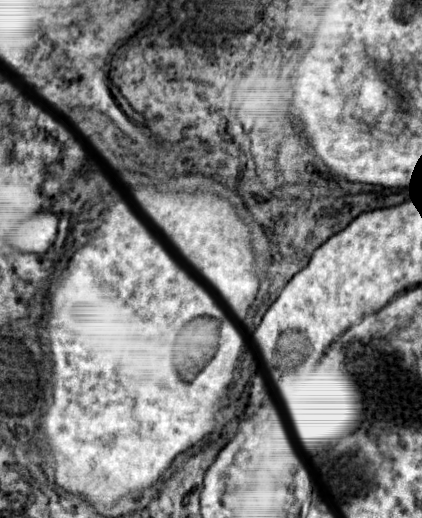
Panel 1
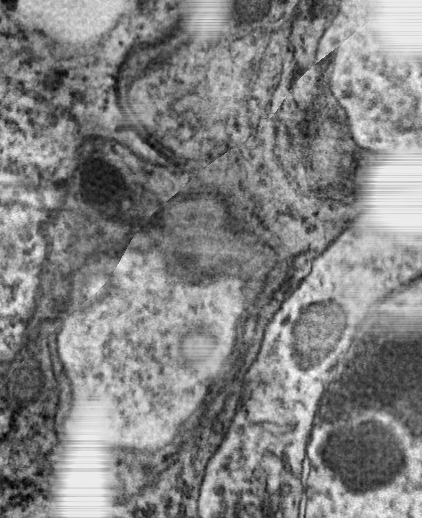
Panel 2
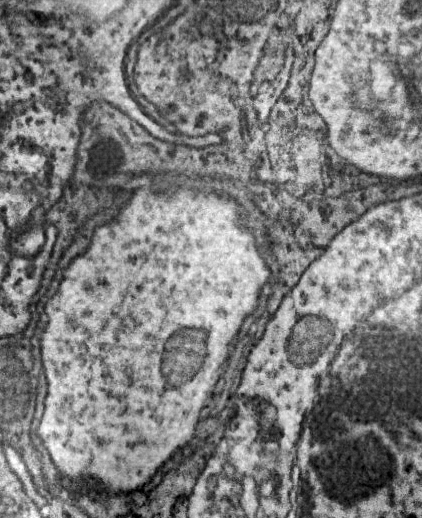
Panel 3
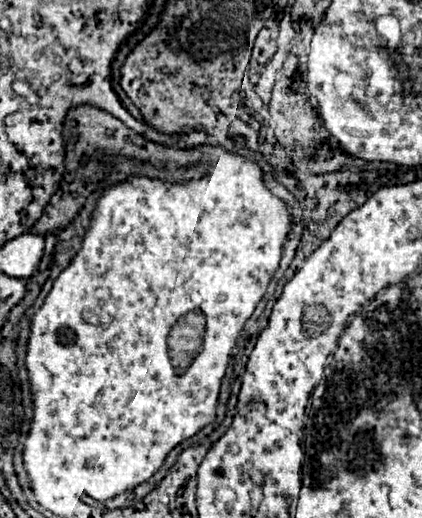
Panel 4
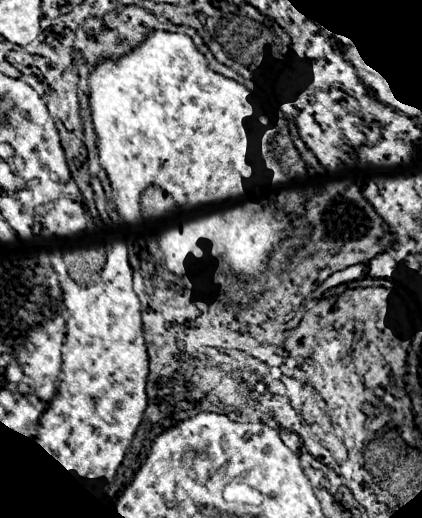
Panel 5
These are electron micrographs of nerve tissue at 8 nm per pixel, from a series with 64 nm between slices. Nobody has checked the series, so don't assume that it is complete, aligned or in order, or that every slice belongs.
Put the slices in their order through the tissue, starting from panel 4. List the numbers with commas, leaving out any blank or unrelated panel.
4, 1, 3, 5, 2

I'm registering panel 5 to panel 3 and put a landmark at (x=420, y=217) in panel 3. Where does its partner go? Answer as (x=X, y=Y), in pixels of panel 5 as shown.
(x=107, y=430)

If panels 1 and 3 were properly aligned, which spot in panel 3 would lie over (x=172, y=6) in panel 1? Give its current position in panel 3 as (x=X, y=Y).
(x=182, y=0)

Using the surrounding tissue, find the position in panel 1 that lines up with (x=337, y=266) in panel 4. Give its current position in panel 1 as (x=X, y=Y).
(x=313, y=295)

